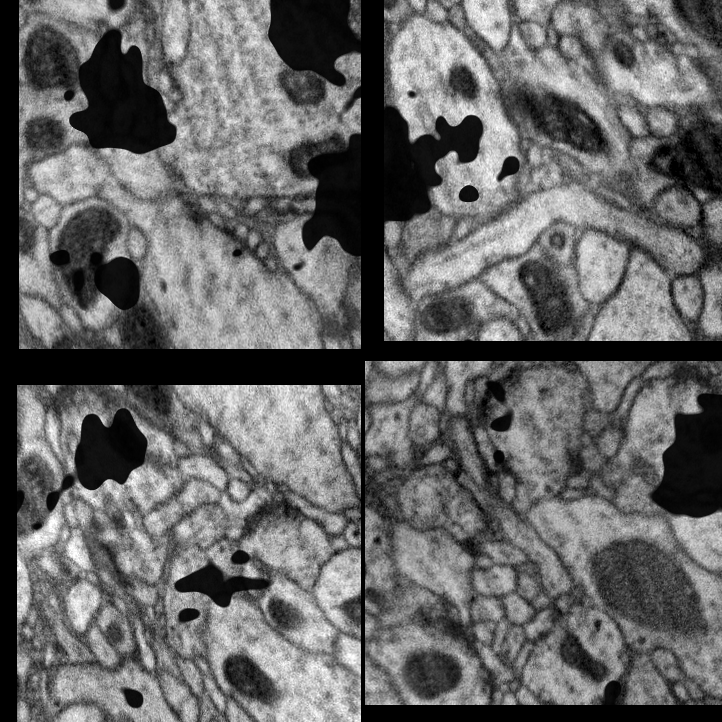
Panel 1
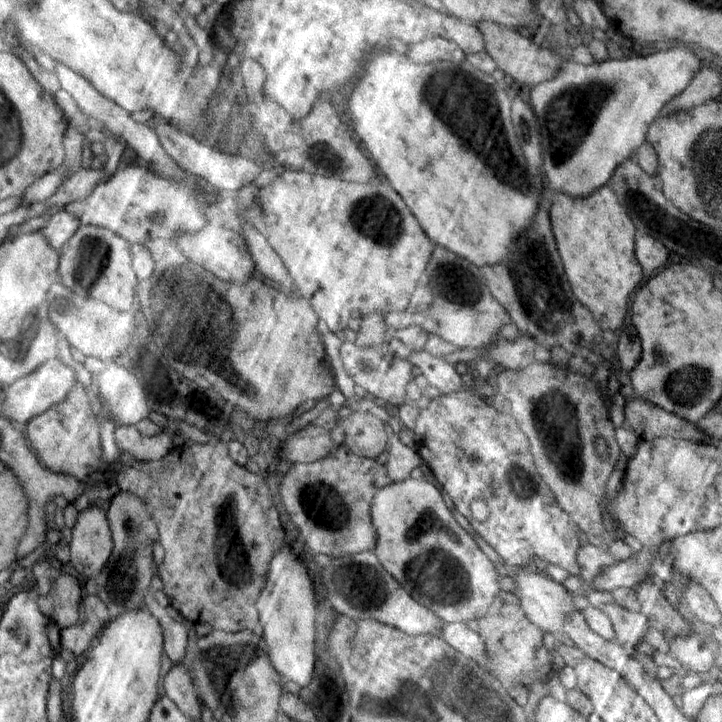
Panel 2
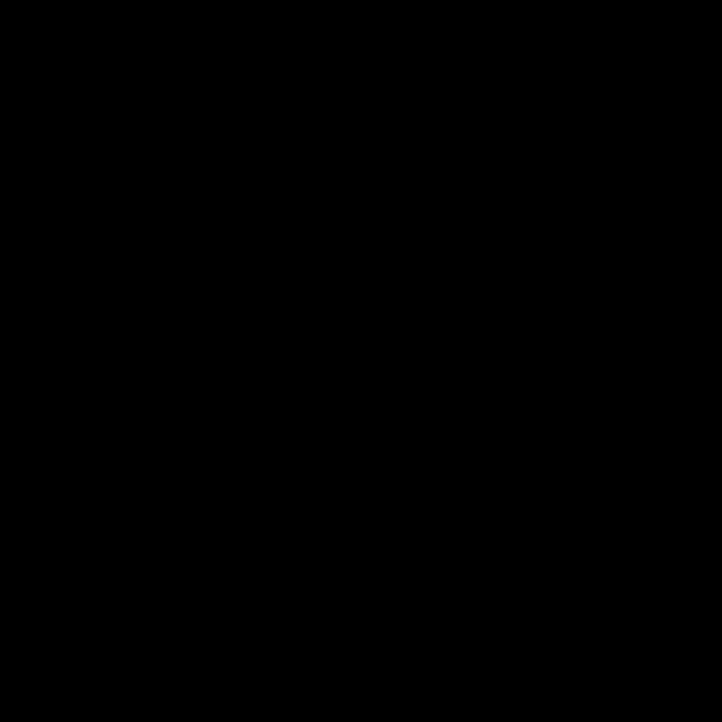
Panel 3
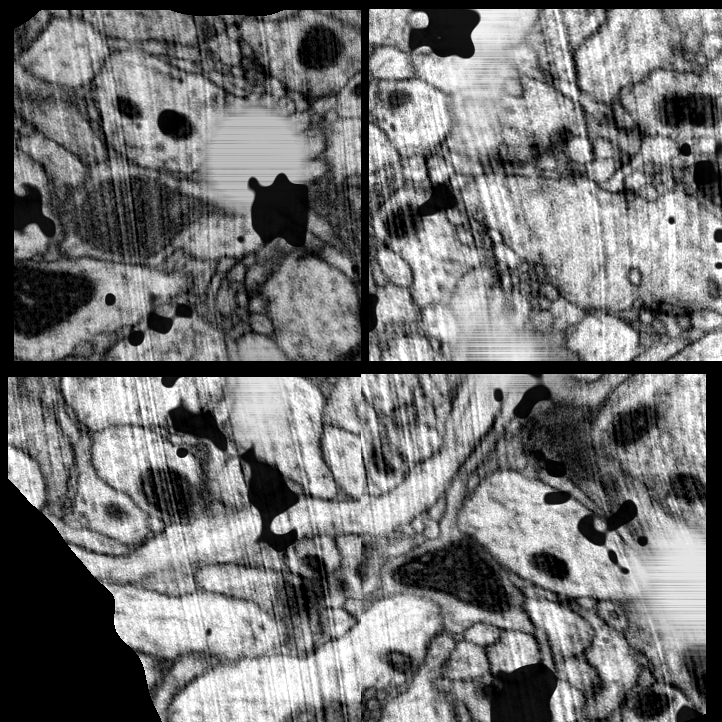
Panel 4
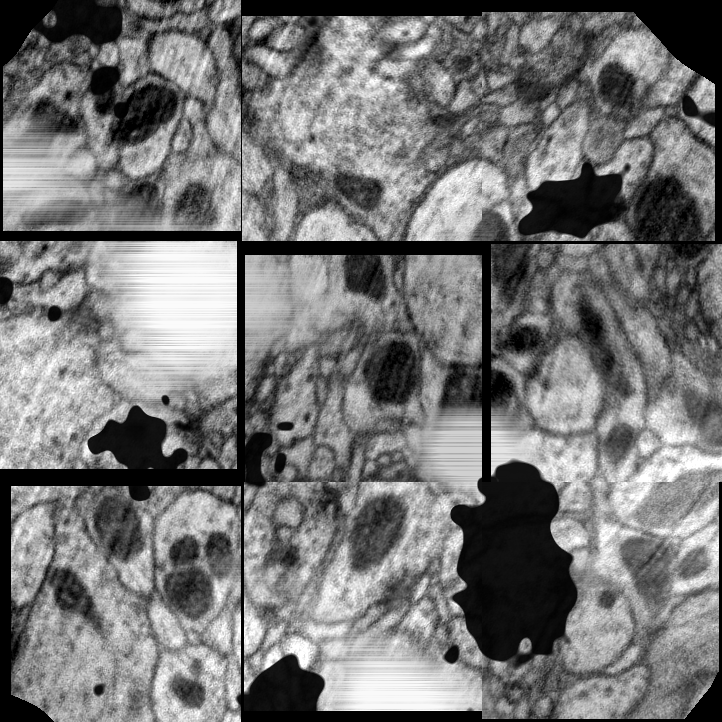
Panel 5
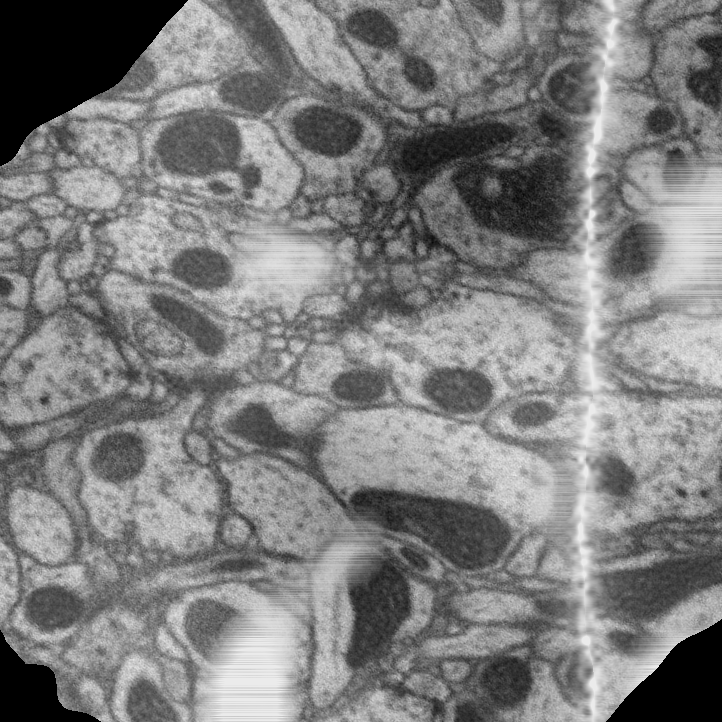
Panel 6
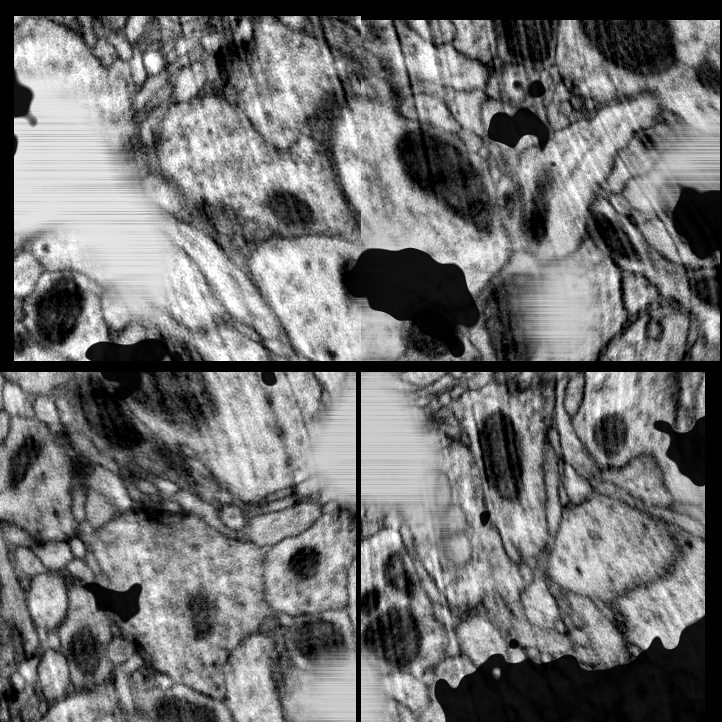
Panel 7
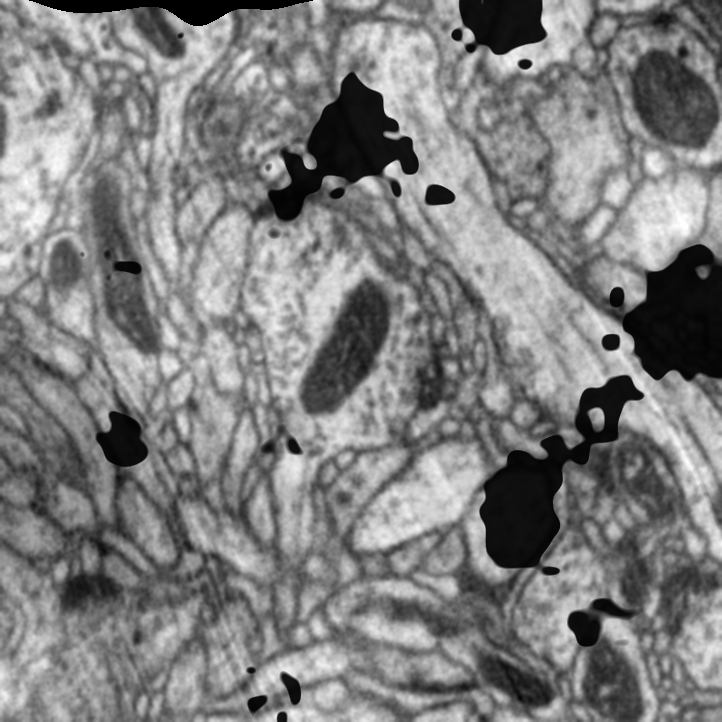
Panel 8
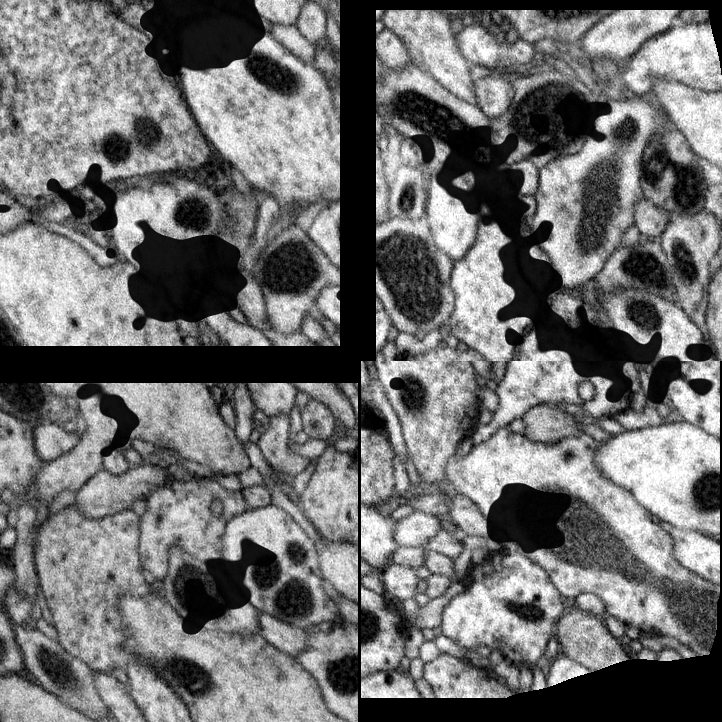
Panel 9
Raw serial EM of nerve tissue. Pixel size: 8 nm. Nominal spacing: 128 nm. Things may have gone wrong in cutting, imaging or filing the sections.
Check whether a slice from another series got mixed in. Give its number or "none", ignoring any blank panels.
8

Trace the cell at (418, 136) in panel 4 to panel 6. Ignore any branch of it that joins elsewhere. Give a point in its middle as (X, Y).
(220, 157)

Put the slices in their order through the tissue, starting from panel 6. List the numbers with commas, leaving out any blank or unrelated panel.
6, 2, 7, 5, 9, 1, 4

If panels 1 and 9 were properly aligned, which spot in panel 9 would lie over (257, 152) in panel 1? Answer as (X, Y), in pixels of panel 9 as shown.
(63, 142)

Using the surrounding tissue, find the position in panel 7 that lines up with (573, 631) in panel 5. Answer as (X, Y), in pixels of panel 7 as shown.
(700, 398)

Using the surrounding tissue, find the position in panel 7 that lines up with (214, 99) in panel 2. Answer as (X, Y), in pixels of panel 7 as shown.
(198, 144)

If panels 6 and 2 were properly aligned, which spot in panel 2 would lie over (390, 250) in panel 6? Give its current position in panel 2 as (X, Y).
(363, 382)

